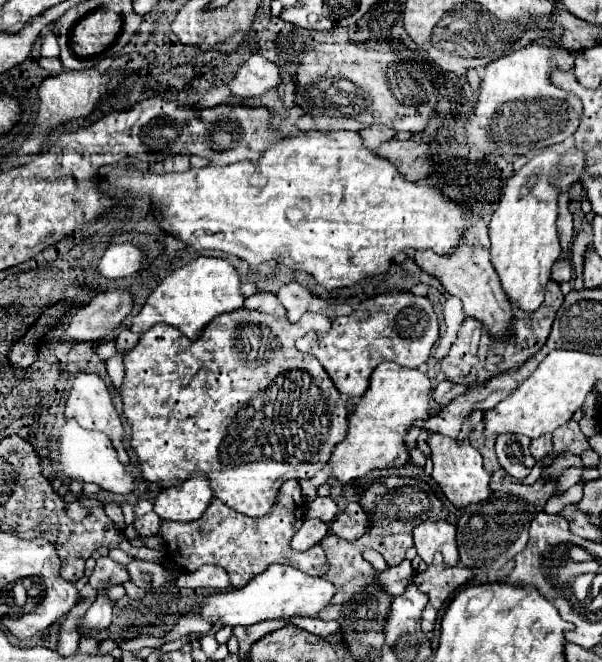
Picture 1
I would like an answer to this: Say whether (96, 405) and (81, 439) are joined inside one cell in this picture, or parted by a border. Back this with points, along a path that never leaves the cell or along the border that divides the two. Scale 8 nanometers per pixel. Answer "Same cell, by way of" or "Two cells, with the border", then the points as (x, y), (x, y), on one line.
Two cells, with the border (66, 419), (75, 419), (79, 426), (87, 430), (105, 433), (111, 439), (112, 445), (118, 452), (118, 459), (120, 459), (121, 464), (126, 467)

